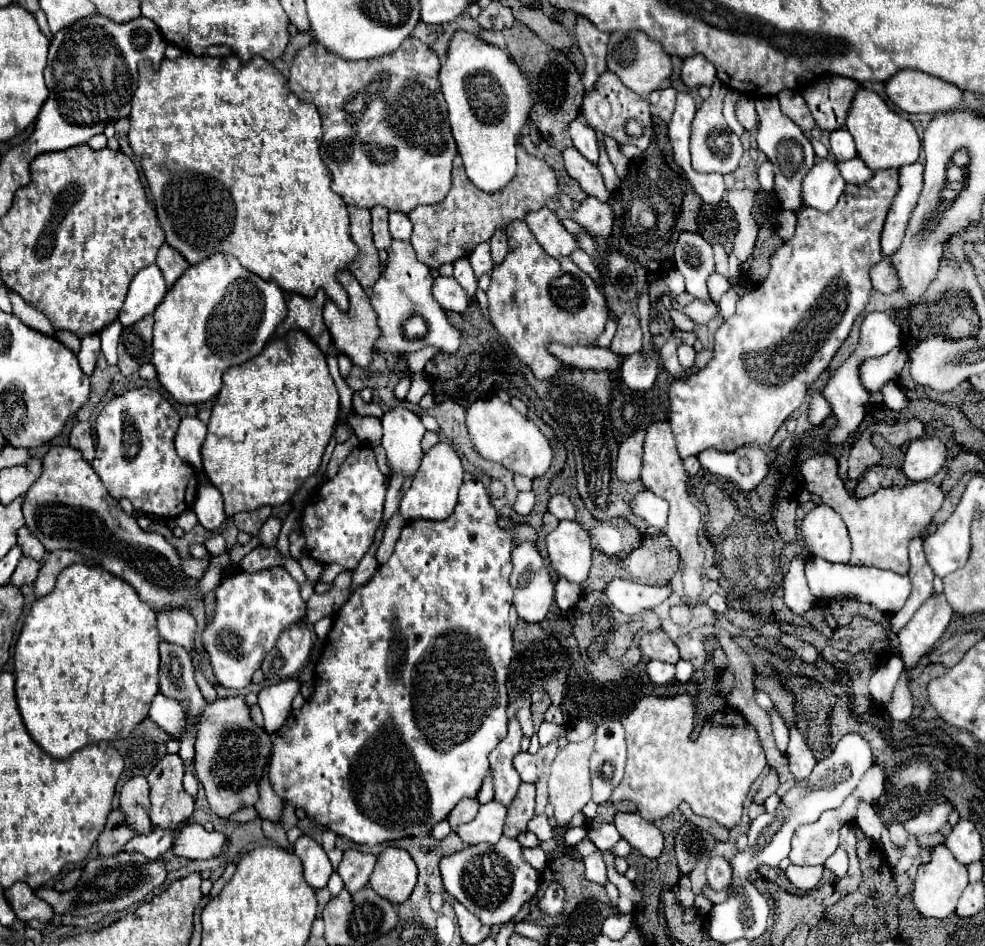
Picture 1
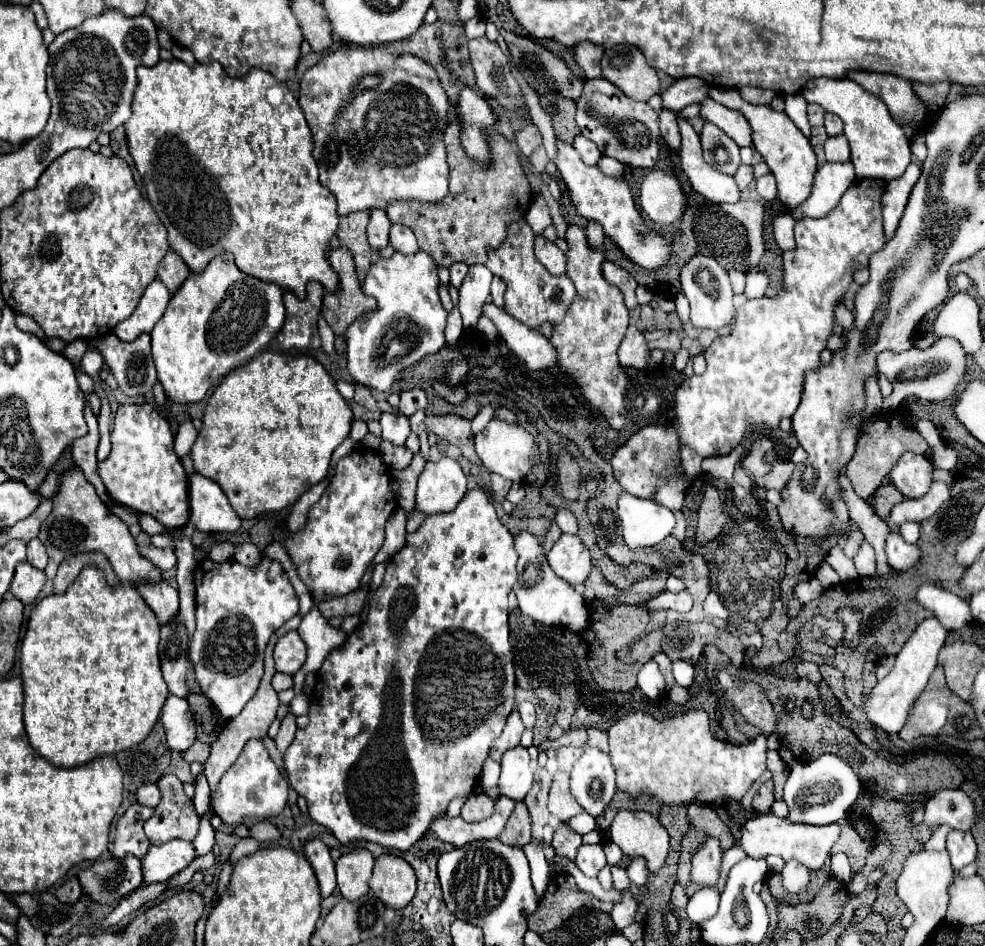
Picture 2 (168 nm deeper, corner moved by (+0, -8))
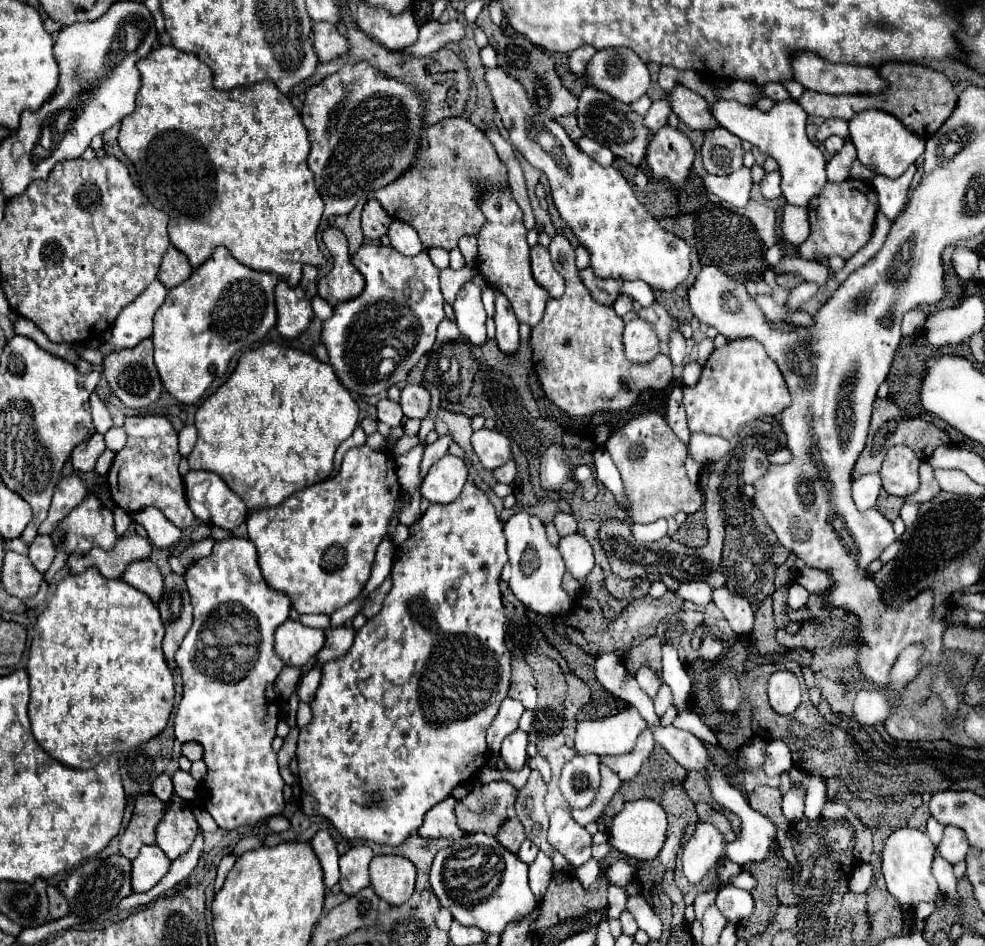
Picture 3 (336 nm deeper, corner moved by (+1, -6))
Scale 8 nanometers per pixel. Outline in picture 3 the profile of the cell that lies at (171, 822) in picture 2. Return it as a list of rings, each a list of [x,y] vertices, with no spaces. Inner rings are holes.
[[[173,795],[163,823],[157,825],[157,845],[171,861],[183,855],[195,841],[197,821],[191,813],[191,803]]]

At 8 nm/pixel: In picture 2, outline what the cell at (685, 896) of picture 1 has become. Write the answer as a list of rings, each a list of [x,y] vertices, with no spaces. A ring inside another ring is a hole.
[[[676,883],[672,889],[672,905],[674,905],[674,911],[680,919],[686,919],[686,903],[688,903],[688,897],[686,897],[682,885]]]

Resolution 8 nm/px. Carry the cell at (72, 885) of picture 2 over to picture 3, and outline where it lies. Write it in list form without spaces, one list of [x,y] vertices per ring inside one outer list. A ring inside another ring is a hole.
[[[49,887],[47,893],[49,893],[49,915],[47,915],[47,921],[55,921],[55,919],[65,917],[69,913],[67,899],[59,893],[57,887]]]

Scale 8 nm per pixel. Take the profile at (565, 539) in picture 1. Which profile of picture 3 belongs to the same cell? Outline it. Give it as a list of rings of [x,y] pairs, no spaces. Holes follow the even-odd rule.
[[[571,533],[567,537],[561,537],[559,551],[561,551],[563,561],[567,565],[567,571],[575,579],[585,579],[589,575],[589,571],[593,569],[593,565],[595,565],[591,545],[579,533]]]

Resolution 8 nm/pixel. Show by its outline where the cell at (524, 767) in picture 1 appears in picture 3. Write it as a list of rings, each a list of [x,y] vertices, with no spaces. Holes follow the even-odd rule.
[[[521,729],[513,731],[511,735],[507,735],[507,737],[503,739],[501,755],[503,755],[503,759],[505,759],[505,763],[509,765],[511,771],[523,769],[525,759],[527,759],[525,747],[527,747],[527,733],[521,731]]]

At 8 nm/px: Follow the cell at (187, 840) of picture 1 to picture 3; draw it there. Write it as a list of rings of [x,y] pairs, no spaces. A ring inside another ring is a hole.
[[[149,845],[139,851],[139,855],[131,861],[131,887],[133,893],[149,891],[169,869],[171,861],[157,847]]]

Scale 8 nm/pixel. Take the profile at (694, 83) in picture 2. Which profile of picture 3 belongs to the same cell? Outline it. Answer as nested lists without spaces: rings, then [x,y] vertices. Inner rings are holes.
[[[667,99],[655,101],[655,103],[651,105],[651,109],[647,111],[647,115],[643,117],[643,125],[645,125],[651,133],[655,133],[659,127],[667,125],[667,115],[669,115],[669,111],[671,111],[671,105],[669,105]]]

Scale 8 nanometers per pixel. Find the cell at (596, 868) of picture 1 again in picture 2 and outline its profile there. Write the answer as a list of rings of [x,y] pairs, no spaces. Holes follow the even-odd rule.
[[[602,843],[598,845],[582,845],[578,849],[578,855],[576,855],[576,861],[578,869],[588,875],[588,877],[596,877],[604,865],[606,865],[606,855],[604,855],[604,847]]]

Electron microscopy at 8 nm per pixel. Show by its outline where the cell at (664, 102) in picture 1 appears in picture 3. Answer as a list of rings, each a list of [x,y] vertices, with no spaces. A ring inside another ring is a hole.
[[[661,127],[649,141],[645,163],[651,179],[667,181],[673,189],[685,185],[695,161],[691,141],[675,127]]]

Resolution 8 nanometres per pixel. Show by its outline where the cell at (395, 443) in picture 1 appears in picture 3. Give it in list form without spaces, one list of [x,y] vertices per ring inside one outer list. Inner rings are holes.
[[[381,399],[377,403],[377,417],[381,423],[387,423],[389,427],[399,427],[403,423],[401,405],[391,399]]]

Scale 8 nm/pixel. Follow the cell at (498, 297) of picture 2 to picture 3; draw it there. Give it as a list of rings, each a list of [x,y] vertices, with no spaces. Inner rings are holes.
[[[495,293],[497,301],[495,301],[495,327],[497,327],[497,347],[505,353],[505,355],[513,355],[519,349],[519,321],[515,317],[515,313],[511,311],[511,305],[507,303],[507,299],[503,297],[503,293]]]

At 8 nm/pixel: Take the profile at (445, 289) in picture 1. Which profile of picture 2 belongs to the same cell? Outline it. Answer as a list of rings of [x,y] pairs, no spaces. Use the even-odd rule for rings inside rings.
[[[486,303],[482,309],[482,315],[492,319],[492,323],[498,327],[500,337],[506,341],[508,349],[522,359],[528,369],[540,371],[540,369],[550,369],[558,367],[558,357],[552,347],[552,343],[534,329],[528,329],[514,317],[510,317],[504,309]]]

